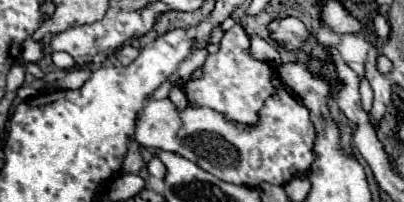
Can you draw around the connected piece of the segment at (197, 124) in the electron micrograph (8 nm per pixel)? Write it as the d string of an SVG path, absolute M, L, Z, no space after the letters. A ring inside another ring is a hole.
M274 78L272 82L278 92L266 100L256 126L228 122L216 110L200 106L186 106L184 112L176 112L176 106L168 98L164 98L148 100L144 104L144 110L136 118L136 130L132 134L132 140L138 142L138 146L142 148L160 148L180 154L224 182L244 186L258 186L260 182L270 182L284 186L292 178L308 174L314 162L312 144L316 130L306 106L300 104L300 100L296 100L278 78ZM252 148L256 148L262 156L260 168L252 168L248 162Z

